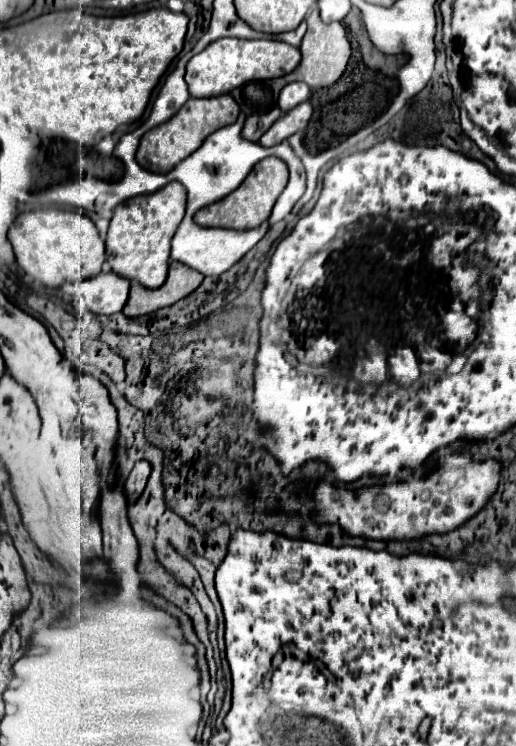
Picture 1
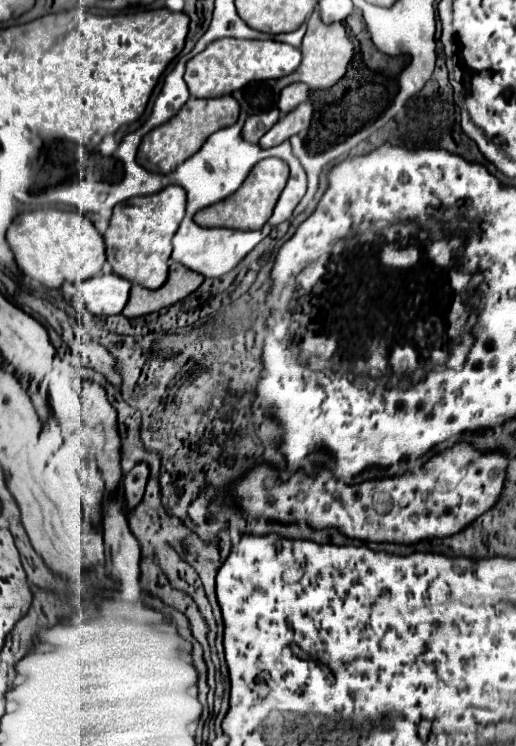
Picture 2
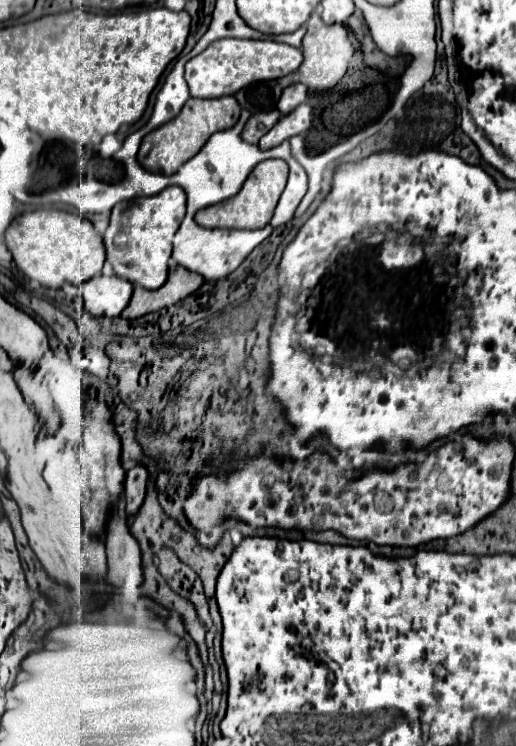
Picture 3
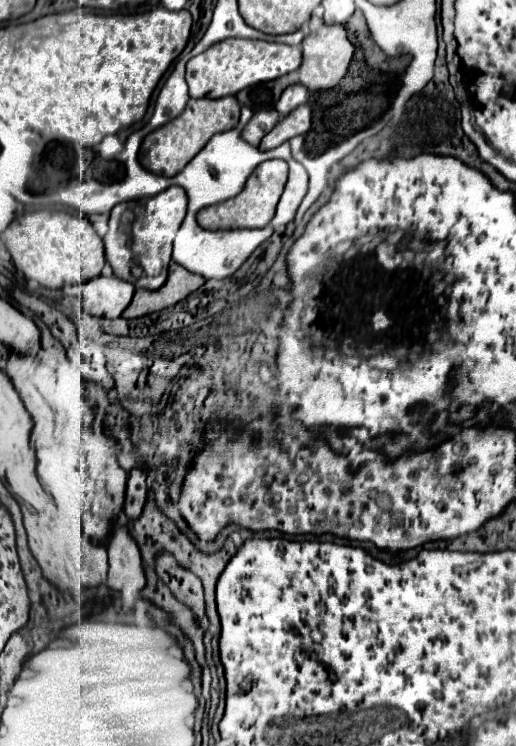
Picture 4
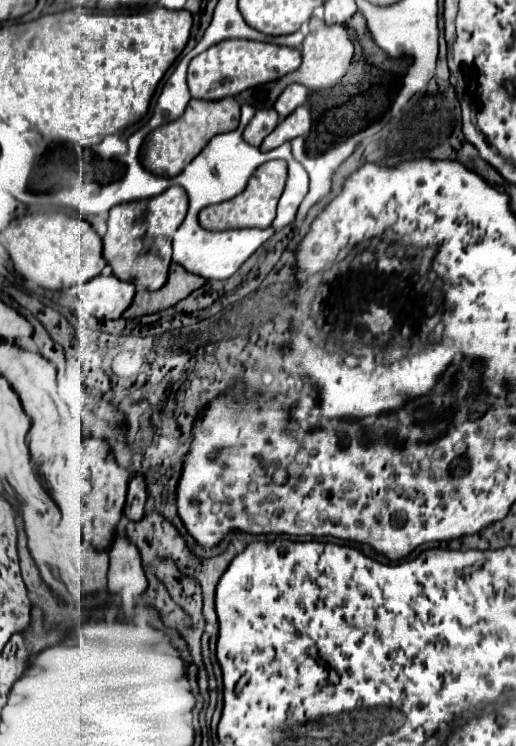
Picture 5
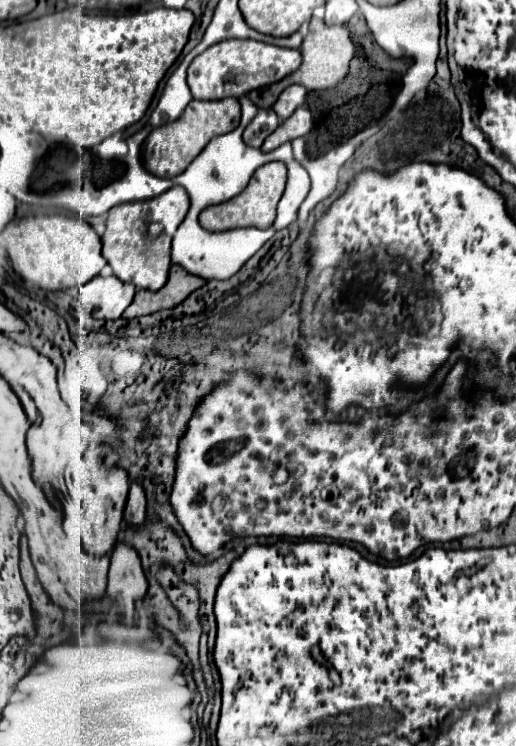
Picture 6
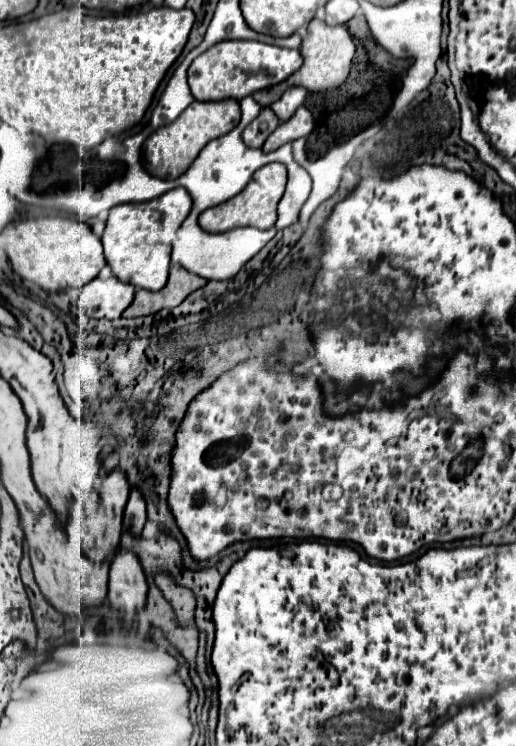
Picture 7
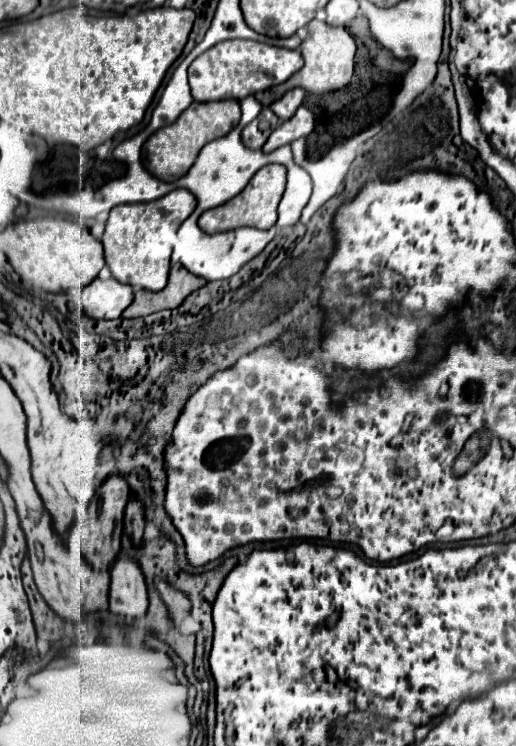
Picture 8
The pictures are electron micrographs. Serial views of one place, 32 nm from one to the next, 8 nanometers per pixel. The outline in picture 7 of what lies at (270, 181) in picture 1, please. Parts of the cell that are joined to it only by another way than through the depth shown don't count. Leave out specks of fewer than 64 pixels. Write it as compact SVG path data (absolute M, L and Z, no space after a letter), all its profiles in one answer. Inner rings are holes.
M272 162L268 166L262 166L238 196L230 198L228 202L216 208L204 210L198 218L198 224L206 232L226 232L236 226L256 226L260 230L268 230L276 222L276 206L284 194L284 186L286 186L286 166L284 164Z

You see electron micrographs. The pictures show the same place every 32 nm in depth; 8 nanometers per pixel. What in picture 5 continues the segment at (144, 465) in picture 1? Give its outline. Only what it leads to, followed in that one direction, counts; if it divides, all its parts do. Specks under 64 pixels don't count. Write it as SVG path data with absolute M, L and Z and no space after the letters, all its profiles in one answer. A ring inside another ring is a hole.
M134 476L128 484L128 496L124 506L124 516L132 522L140 522L144 516L144 504L146 504L146 486L142 476Z

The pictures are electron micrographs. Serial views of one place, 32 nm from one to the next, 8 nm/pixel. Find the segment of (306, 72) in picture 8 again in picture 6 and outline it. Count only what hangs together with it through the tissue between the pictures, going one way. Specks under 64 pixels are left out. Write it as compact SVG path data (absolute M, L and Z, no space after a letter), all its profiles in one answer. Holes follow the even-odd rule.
M312 18L310 20L310 32L308 36L304 38L302 46L300 46L300 52L302 52L302 66L286 76L282 82L278 84L272 84L270 88L264 88L256 94L252 94L252 98L256 100L258 106L262 108L268 108L276 98L278 94L290 86L290 84L300 84L308 90L326 90L326 88L334 88L338 82L342 82L342 78L348 74L348 64L354 56L354 42L350 40L350 34L348 34L348 28L346 26L326 26L324 20L320 18Z

